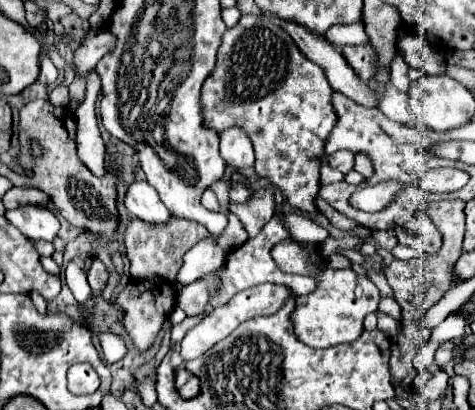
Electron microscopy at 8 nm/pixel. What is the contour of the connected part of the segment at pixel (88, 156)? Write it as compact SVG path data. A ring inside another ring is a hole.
M93 72L87 80L87 94L83 104L75 110L77 118L77 150L79 158L95 176L103 176L105 172L105 144L97 126L95 116L95 98L101 90L101 80Z

